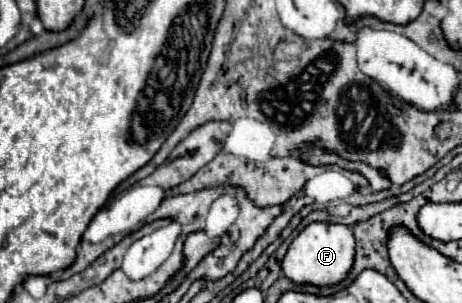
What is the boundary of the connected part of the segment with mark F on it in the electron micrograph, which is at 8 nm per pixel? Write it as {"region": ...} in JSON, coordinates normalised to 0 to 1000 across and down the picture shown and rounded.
{"region":[[[671,736],[623,815],[623,835],[610,861],[610,901],[636,934],[675,934],[675,941],[723,941],[740,927],[766,868],[766,776],[753,743],[740,736]]]}

